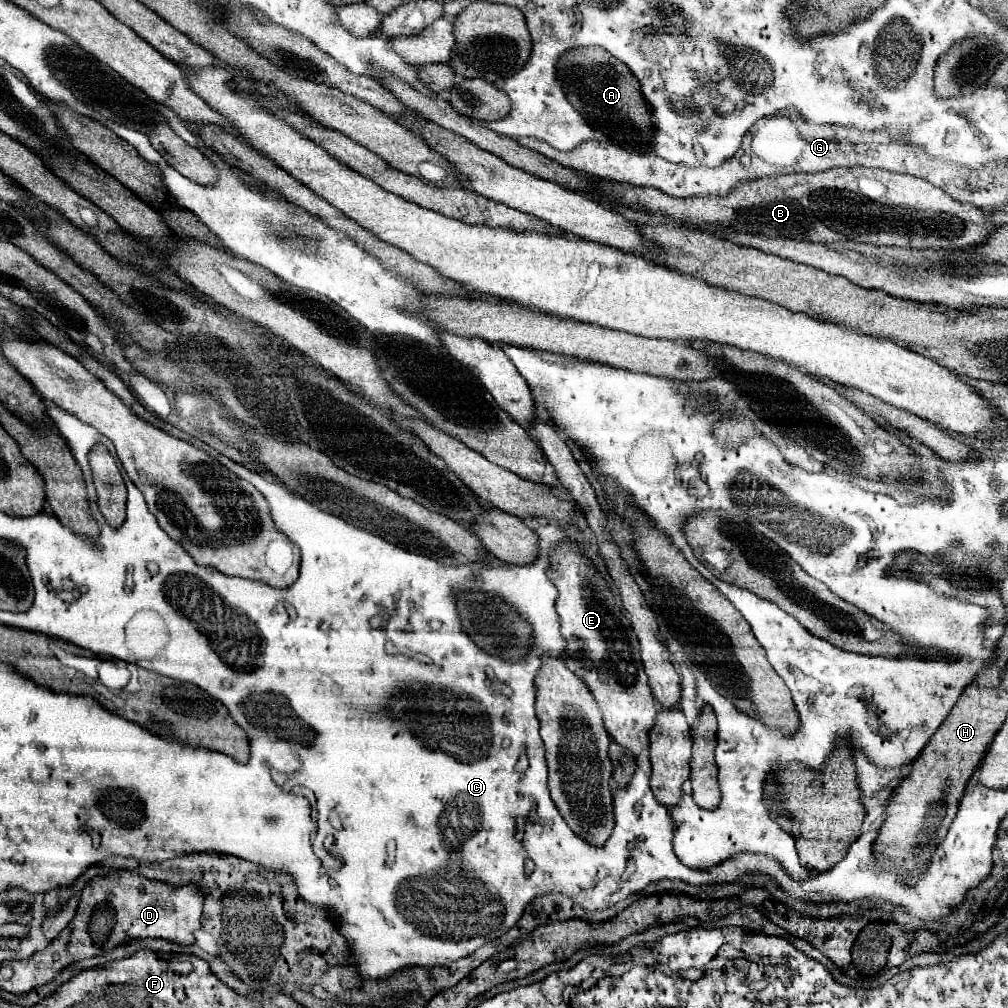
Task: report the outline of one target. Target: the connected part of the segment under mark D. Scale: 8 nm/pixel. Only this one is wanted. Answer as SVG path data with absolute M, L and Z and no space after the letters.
M123 870L99 876L85 886L77 916L59 934L59 938L53 940L45 950L33 954L31 958L15 962L13 980L7 982L7 992L27 994L43 984L49 984L65 966L113 950L121 946L125 938L127 940L163 938L179 946L191 946L195 944L193 932L201 928L201 908L203 908L203 898L195 894L193 886L175 888L161 882L151 882L135 872L123 872Z

